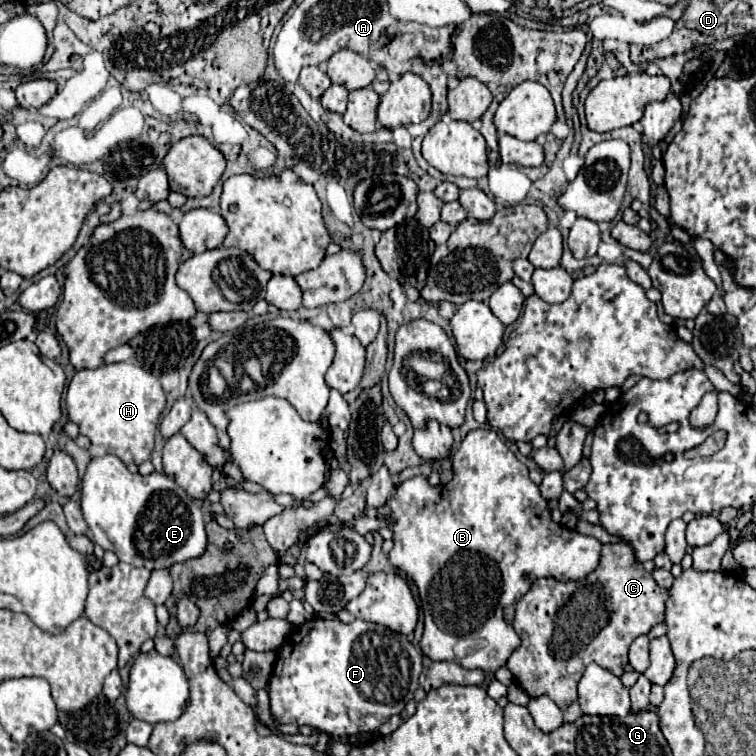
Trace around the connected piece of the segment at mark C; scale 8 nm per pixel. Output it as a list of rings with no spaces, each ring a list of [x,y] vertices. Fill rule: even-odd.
[[[624,541],[602,545],[600,565],[588,577],[568,583],[560,583],[552,577],[536,579],[530,591],[516,603],[514,629],[520,635],[522,645],[510,655],[506,667],[514,675],[516,685],[522,691],[526,691],[530,697],[548,695],[560,709],[568,709],[568,705],[576,701],[576,685],[588,663],[598,663],[616,677],[624,673],[624,667],[628,665],[630,643],[638,635],[648,635],[654,625],[664,621],[666,599],[668,599],[668,591],[658,587],[654,577],[640,563],[634,561],[632,549]],[[578,659],[580,659],[580,669],[570,671],[568,665],[574,661],[578,663]]]

